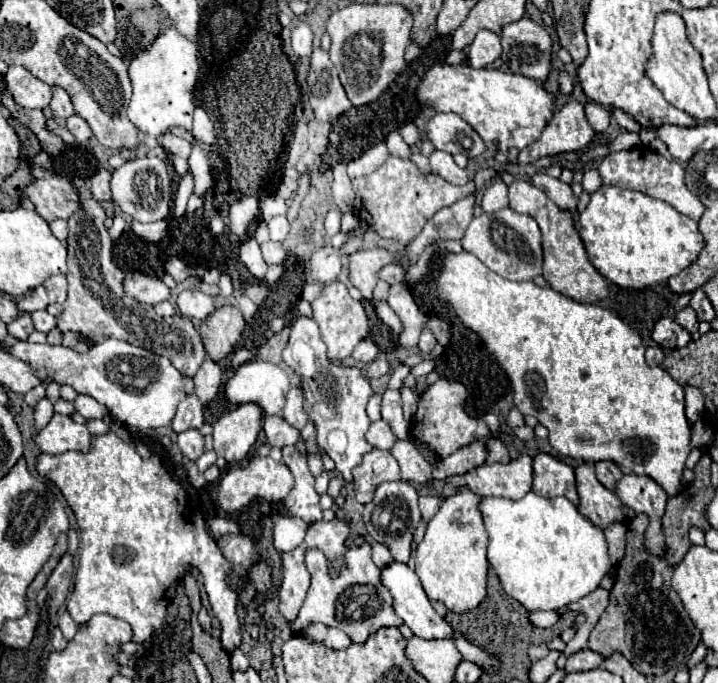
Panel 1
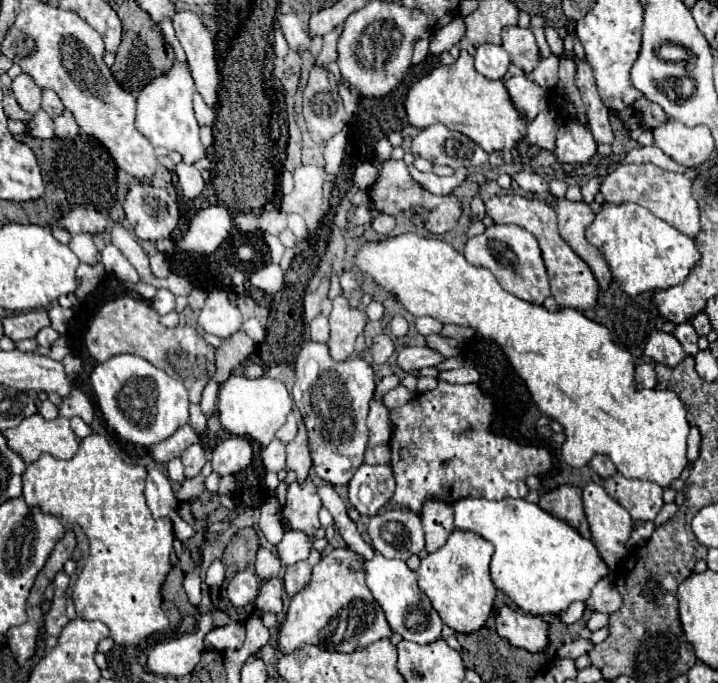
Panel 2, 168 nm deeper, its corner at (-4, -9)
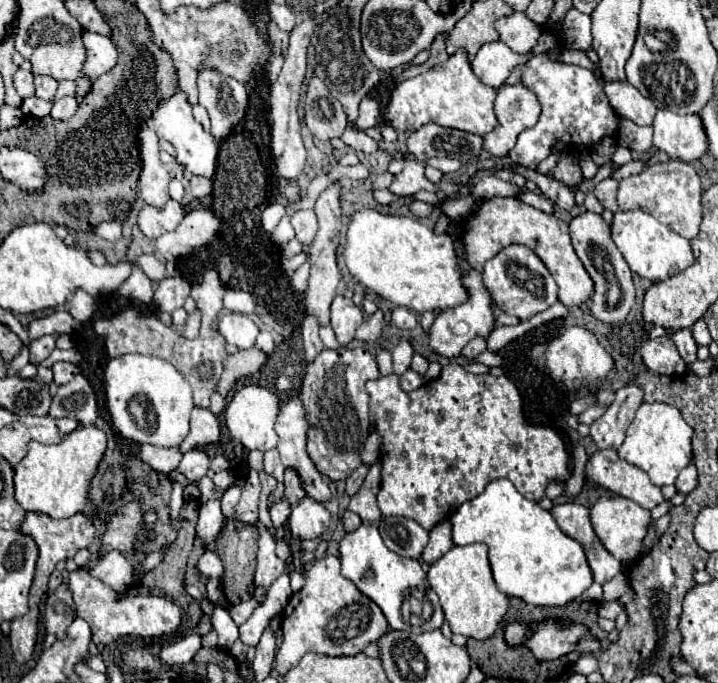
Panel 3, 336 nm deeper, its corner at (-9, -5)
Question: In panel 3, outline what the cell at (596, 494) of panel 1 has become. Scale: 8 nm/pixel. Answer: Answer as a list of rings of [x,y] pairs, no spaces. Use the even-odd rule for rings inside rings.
[[[601,497],[591,507],[591,523],[593,529],[603,543],[603,547],[619,561],[633,561],[637,559],[639,551],[643,549],[643,539],[647,535],[647,529],[651,525],[651,511],[643,509],[631,499],[625,497]]]

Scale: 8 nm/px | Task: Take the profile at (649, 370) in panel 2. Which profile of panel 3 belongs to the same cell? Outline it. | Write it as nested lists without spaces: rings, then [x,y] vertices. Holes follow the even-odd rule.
[[[625,385],[617,389],[617,397],[613,405],[605,411],[603,417],[599,417],[591,425],[591,437],[599,449],[621,447],[625,439],[625,431],[633,421],[639,405],[641,405],[641,389],[637,389],[637,385]]]

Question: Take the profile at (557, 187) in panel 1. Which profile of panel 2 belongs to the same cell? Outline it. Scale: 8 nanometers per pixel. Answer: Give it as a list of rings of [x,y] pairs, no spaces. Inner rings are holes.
[[[558,197],[556,213],[558,213],[558,229],[562,239],[574,249],[576,255],[580,255],[590,265],[594,277],[598,279],[600,289],[606,291],[612,283],[608,263],[602,259],[596,247],[592,247],[584,237],[586,227],[594,221],[594,211],[584,201],[568,201],[566,197]]]

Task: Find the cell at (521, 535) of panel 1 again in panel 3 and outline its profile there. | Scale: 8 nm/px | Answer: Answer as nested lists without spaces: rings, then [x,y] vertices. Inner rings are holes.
[[[509,479],[491,481],[479,497],[463,503],[449,521],[455,545],[487,545],[497,589],[509,597],[519,597],[529,605],[555,607],[573,601],[593,583],[581,545],[561,533],[553,515],[525,499]]]

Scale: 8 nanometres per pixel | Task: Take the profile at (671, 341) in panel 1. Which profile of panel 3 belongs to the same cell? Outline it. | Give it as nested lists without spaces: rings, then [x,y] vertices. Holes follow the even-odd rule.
[[[663,335],[651,341],[645,341],[643,347],[639,349],[643,365],[659,375],[669,375],[669,377],[679,377],[687,371],[685,361],[681,361],[681,355],[677,353],[677,347],[673,341]]]

